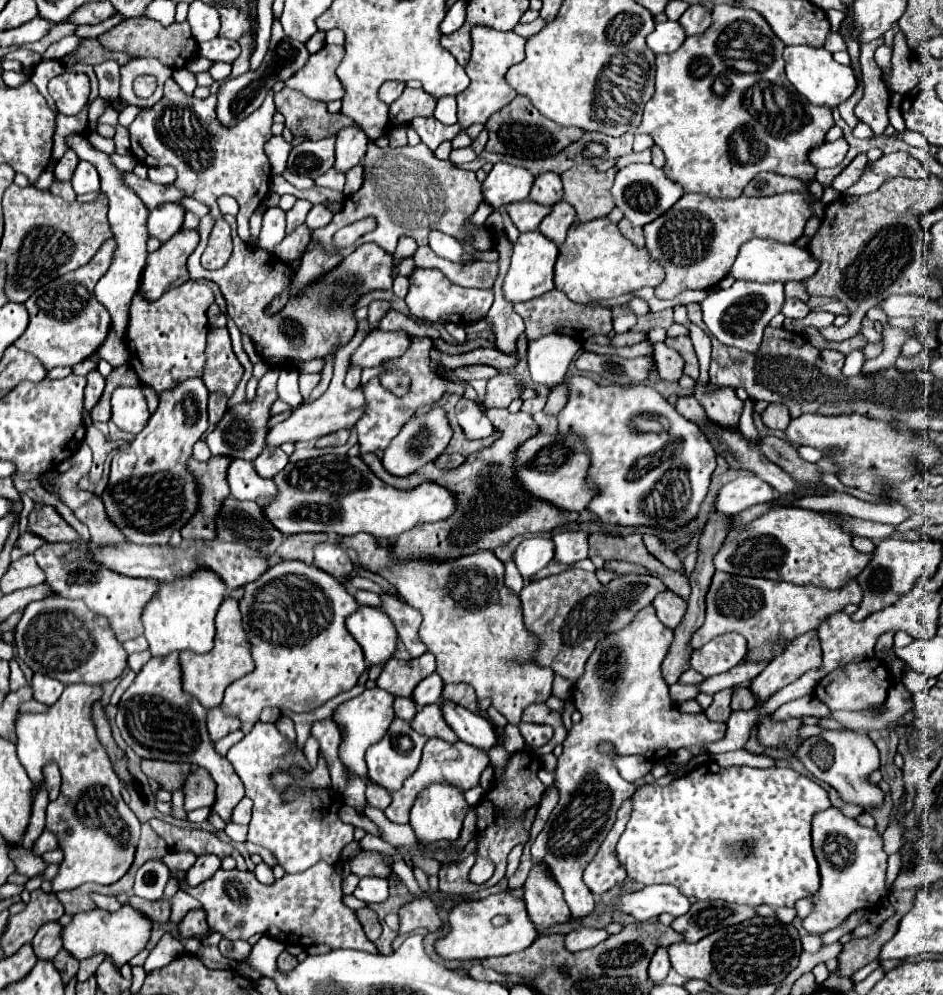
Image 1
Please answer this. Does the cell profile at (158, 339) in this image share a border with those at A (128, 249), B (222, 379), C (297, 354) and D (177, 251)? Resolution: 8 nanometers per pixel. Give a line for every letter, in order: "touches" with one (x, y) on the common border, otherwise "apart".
A: touches (129, 314)
B: touches (204, 353)
C: touches (197, 280)
D: touches (162, 294)

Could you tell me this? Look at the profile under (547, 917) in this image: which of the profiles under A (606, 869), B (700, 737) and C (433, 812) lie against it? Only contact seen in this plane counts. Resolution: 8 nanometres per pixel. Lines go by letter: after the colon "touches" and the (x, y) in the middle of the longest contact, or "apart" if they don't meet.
A: apart
B: touches (557, 884)
C: apart

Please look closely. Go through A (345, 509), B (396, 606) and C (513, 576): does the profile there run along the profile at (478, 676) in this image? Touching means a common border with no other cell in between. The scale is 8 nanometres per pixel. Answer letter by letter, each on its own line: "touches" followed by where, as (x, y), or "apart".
A: touches (360, 532)
B: touches (420, 624)
C: touches (504, 583)

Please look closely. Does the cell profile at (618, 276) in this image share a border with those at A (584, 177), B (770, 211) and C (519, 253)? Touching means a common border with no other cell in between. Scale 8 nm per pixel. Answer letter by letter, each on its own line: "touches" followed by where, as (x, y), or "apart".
A: touches (592, 220)
B: touches (659, 263)
C: touches (553, 267)

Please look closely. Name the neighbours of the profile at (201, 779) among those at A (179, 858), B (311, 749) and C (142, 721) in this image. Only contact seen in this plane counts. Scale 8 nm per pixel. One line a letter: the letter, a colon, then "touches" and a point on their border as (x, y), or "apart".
A: apart
B: apart
C: touches (214, 782)

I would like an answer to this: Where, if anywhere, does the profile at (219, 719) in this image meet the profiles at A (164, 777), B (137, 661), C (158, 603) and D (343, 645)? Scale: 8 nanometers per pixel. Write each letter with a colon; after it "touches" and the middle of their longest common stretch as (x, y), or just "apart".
A: apart
B: apart
C: apart
D: touches (231, 715)

